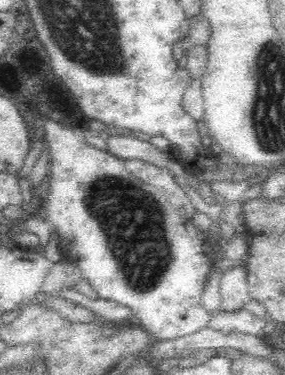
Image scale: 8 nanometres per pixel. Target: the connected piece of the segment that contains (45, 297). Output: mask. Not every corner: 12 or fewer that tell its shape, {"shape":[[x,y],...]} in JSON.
{"shape":[[38,292],[26,308],[56,312],[60,318],[92,324],[96,314],[72,296]]}

